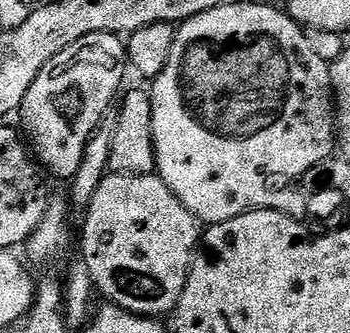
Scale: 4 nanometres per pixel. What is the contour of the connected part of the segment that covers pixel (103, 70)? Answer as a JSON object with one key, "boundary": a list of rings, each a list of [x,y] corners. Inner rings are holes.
{"boundary":[[[93,32],[55,55],[41,69],[17,110],[22,134],[38,164],[64,181],[75,177],[87,141],[100,128],[127,74],[126,44],[116,33]],[[95,50],[101,51],[101,58]]]}

